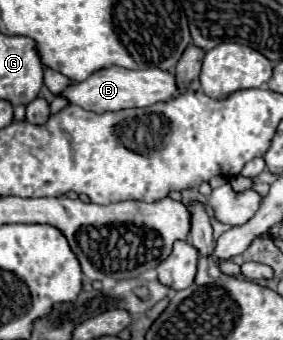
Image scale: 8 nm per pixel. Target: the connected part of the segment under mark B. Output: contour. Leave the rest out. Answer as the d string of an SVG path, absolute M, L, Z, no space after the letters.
M112 65L108 69L98 69L92 73L92 77L80 81L80 83L68 83L66 89L60 93L70 105L80 105L82 109L94 111L94 113L108 113L108 111L122 111L132 107L148 107L160 101L168 101L178 91L176 79L172 73L162 69L142 69L142 71L130 71L118 65Z

